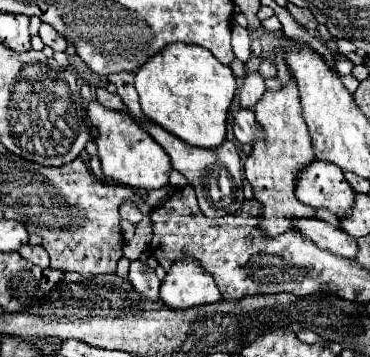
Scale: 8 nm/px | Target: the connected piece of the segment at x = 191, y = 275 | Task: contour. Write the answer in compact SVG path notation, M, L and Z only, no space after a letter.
M177 259L161 283L161 299L169 309L187 309L221 301L221 293L209 273L195 259Z

